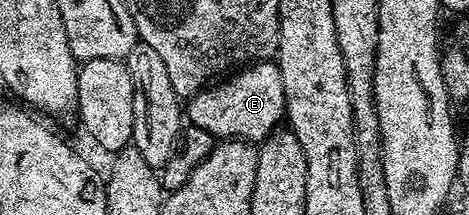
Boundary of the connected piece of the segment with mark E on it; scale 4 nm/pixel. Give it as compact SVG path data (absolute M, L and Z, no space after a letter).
M274 60L256 61L232 72L223 80L195 94L186 102L186 120L211 133L217 139L252 143L266 141L276 129L280 128L287 107L285 87L281 83L278 64Z

